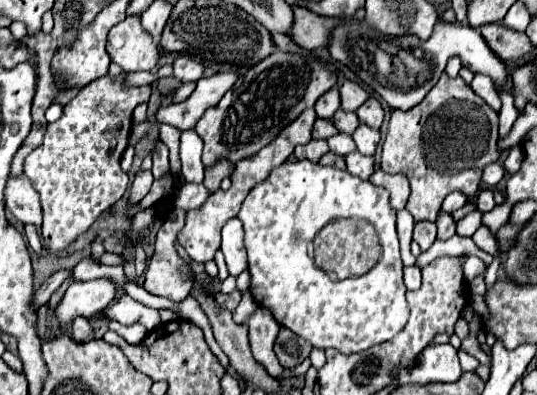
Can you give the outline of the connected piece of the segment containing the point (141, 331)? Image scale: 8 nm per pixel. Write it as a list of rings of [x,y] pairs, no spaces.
[[[110,321],[110,329],[114,329],[120,337],[124,337],[128,343],[140,343],[142,337],[148,335],[148,329],[142,323],[134,323],[134,325],[122,325],[118,321]]]

